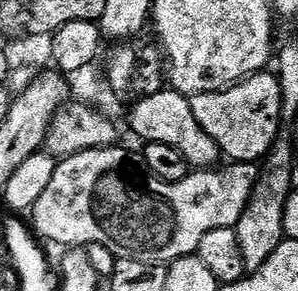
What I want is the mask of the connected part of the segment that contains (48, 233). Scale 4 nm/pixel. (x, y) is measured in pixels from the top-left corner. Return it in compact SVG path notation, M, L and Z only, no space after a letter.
M123 146L93 148L65 157L52 174L52 182L32 210L32 228L43 241L65 246L99 244L108 246L119 258L136 258L155 266L169 266L173 260L195 255L208 230L237 228L240 214L256 186L260 168L254 162L226 162L205 170L191 171L180 182L164 182L150 175L141 151L129 152Z

